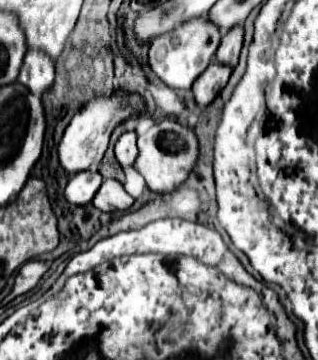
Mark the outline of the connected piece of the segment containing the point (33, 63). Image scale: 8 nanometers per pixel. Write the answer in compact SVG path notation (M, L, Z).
M38 49L26 51L18 81L22 81L32 93L42 95L54 81L54 59Z

